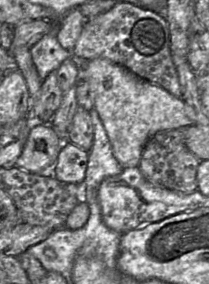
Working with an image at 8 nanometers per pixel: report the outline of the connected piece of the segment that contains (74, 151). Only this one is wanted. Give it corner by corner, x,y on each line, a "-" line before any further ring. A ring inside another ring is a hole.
68,139
62,143
50,174
61,182
81,185
88,165
88,152

